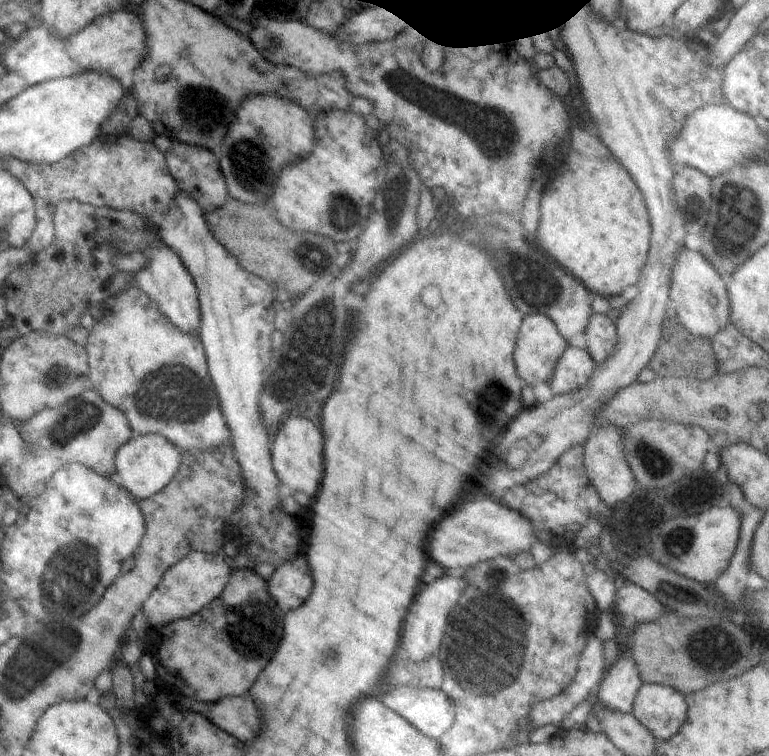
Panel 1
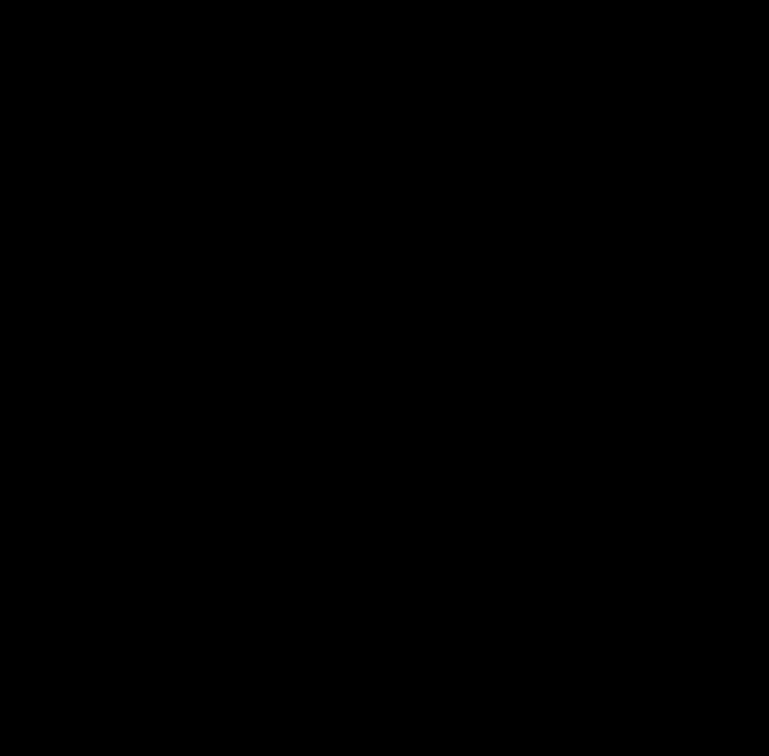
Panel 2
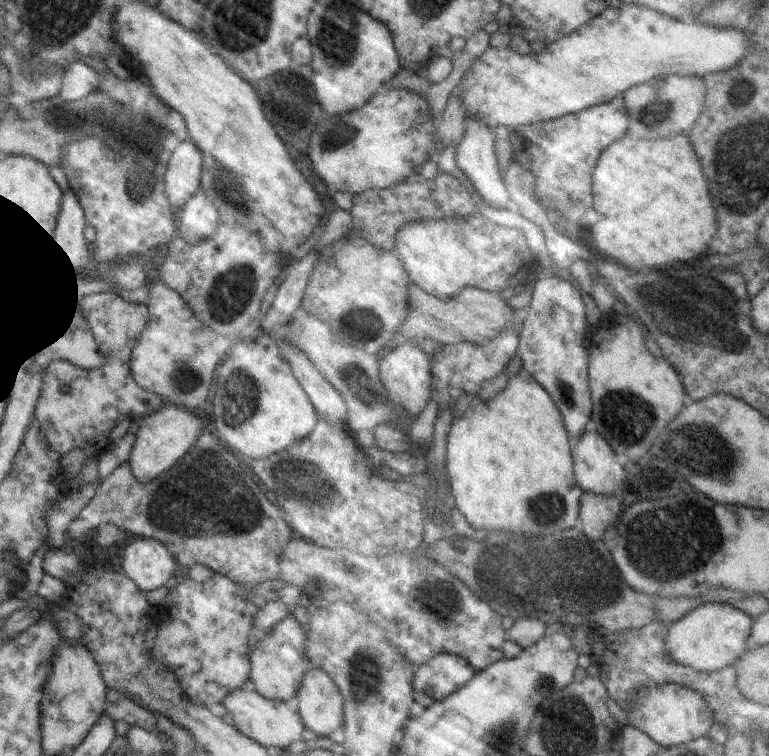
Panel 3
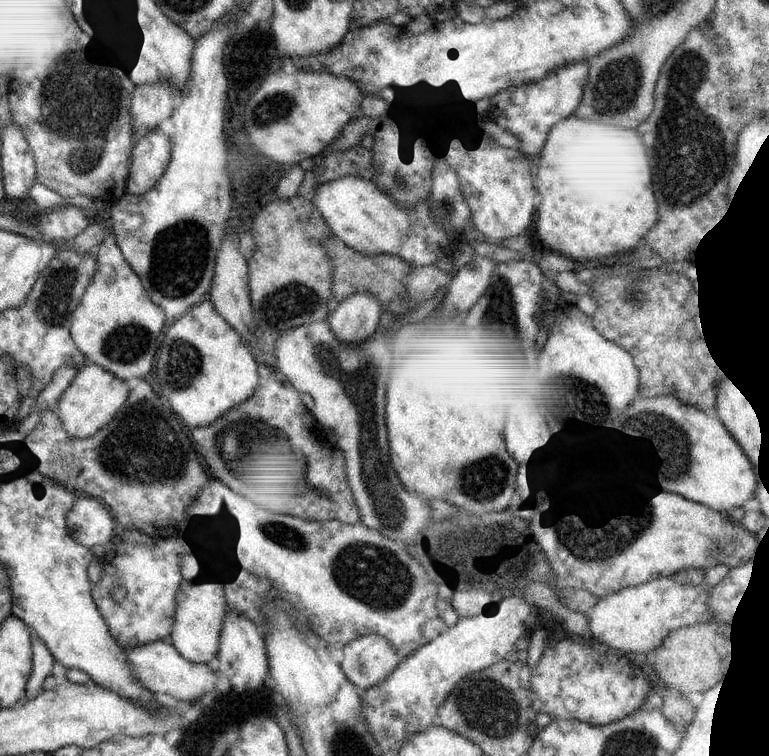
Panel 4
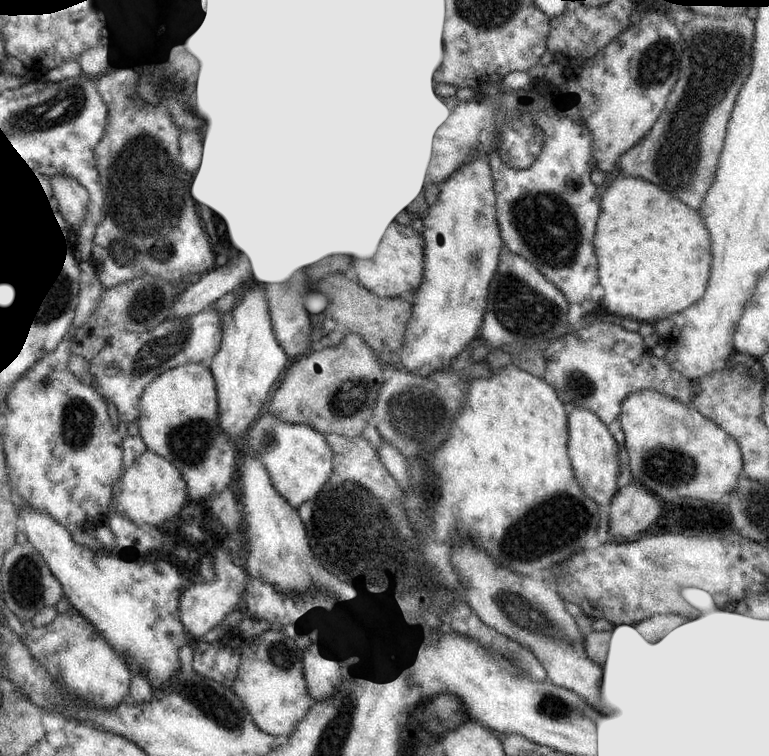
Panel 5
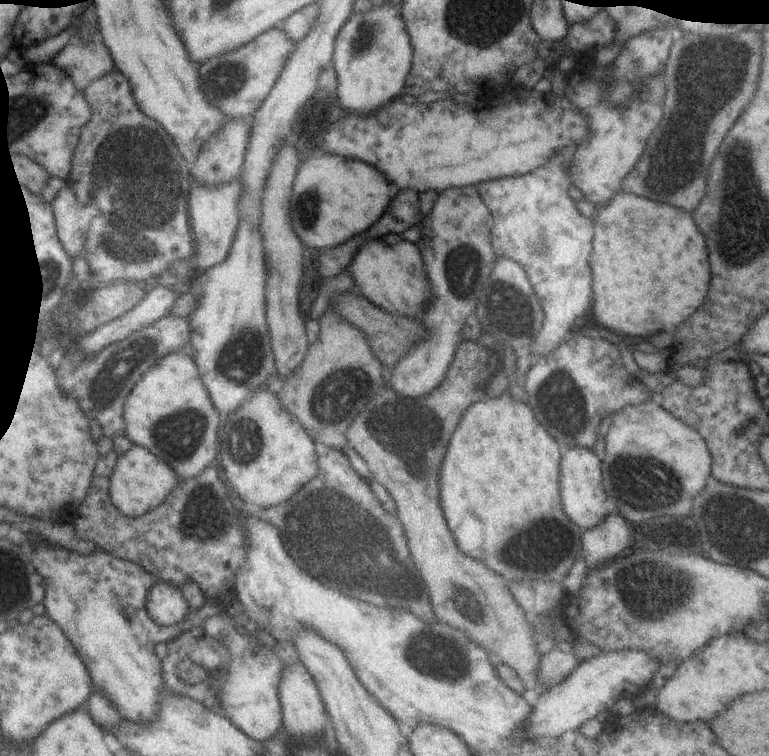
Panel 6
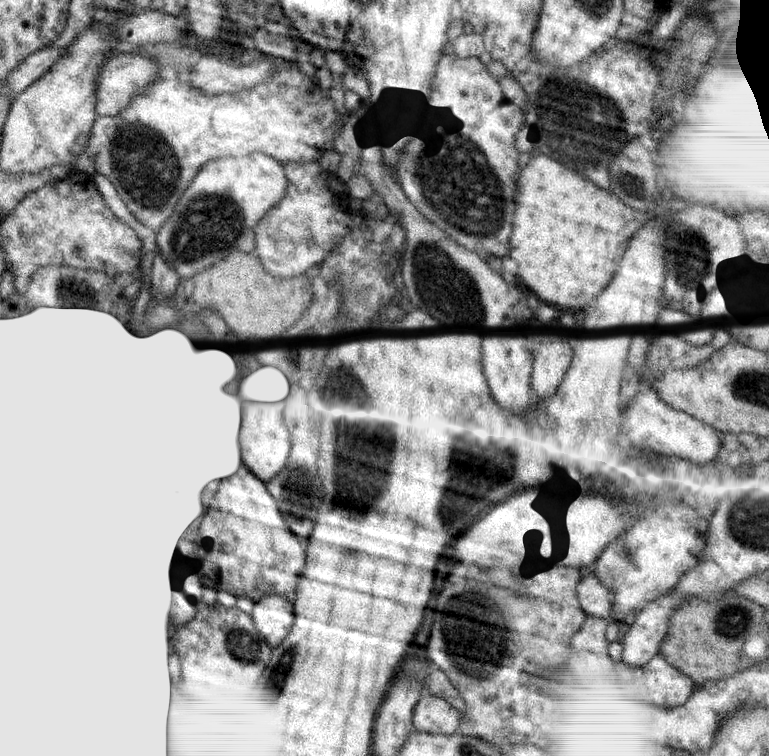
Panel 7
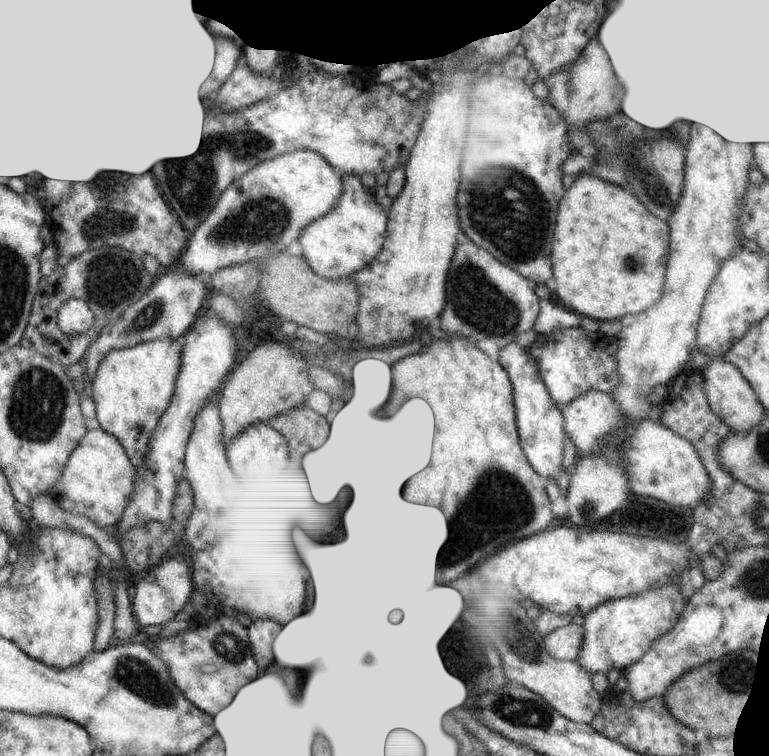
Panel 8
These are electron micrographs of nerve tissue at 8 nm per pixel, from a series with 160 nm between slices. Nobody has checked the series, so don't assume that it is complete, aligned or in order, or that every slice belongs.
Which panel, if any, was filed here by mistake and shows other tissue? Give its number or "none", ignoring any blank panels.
none

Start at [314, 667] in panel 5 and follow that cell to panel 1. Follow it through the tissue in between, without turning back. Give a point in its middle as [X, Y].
[290, 585]

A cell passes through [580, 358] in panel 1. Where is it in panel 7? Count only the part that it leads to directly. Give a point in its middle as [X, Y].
[549, 361]

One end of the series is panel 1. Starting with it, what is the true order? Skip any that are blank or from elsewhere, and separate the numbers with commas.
1, 7, 8, 5, 6, 4, 3

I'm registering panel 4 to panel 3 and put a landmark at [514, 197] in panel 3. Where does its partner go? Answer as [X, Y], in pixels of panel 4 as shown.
[467, 173]

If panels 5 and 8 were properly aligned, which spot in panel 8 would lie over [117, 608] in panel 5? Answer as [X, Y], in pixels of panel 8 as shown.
[71, 588]

